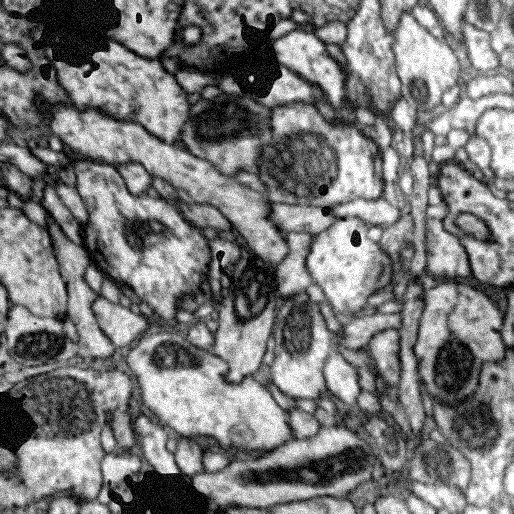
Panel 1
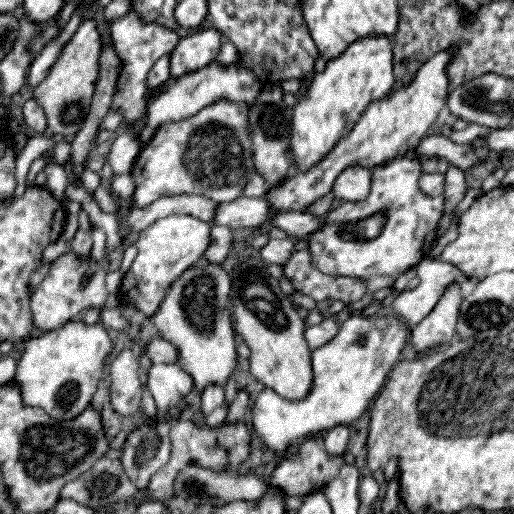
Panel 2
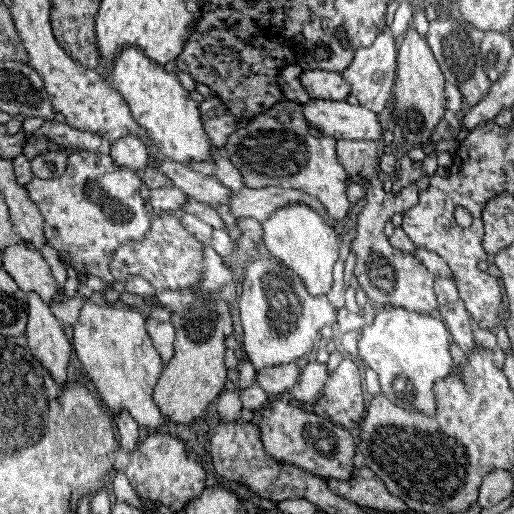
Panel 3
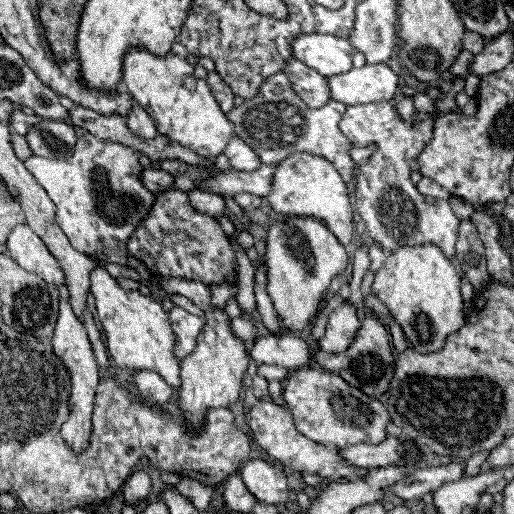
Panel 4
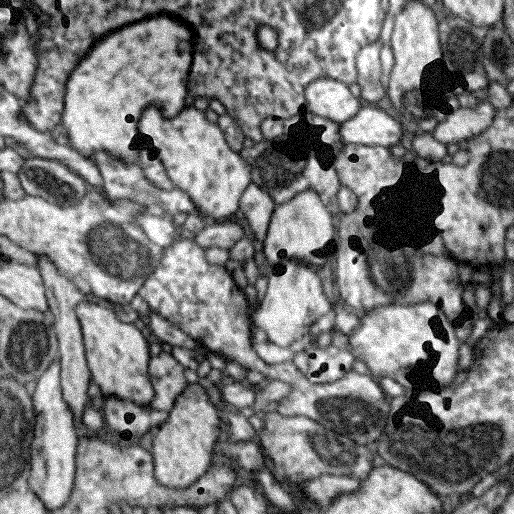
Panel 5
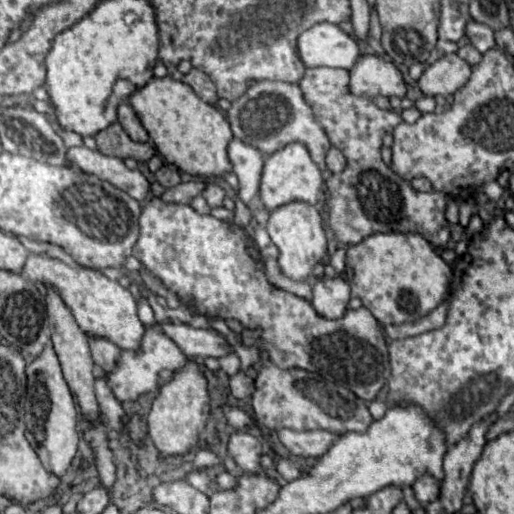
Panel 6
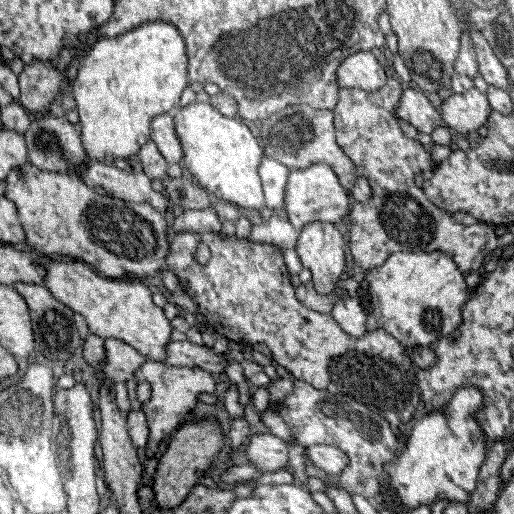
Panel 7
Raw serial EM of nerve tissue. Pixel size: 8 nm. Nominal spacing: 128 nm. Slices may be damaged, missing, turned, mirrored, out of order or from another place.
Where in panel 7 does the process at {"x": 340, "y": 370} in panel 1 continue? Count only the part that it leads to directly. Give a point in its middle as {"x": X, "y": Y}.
{"x": 347, "y": 312}

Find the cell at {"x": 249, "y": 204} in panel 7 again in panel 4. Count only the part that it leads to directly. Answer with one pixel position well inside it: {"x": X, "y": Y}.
{"x": 182, "y": 108}

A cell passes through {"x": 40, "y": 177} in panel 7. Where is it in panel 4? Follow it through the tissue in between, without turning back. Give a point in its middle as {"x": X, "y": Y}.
{"x": 98, "y": 194}

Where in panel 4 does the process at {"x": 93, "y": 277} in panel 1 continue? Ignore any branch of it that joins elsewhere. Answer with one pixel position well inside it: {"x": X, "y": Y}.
{"x": 6, "y": 211}

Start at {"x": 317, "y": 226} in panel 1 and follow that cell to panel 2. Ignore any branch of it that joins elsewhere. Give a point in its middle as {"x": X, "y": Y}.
{"x": 248, "y": 212}

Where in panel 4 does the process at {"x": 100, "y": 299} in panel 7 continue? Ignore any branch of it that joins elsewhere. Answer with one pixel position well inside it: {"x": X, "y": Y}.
{"x": 139, "y": 334}

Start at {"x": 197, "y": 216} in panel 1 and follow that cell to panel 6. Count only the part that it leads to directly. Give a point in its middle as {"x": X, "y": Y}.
{"x": 110, "y": 169}

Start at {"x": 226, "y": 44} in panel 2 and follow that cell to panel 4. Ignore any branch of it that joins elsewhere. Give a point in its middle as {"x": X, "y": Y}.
{"x": 311, "y": 86}

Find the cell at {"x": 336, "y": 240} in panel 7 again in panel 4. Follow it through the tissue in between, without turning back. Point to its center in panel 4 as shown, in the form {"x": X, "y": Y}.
{"x": 302, "y": 257}

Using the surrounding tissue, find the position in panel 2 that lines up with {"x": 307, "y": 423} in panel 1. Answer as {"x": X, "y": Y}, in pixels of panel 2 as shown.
{"x": 224, "y": 439}

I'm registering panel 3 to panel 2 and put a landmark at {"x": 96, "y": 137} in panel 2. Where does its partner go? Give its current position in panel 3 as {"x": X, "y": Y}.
{"x": 390, "y": 152}

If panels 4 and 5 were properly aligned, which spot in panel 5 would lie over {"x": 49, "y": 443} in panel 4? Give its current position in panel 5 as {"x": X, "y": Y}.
{"x": 25, "y": 493}

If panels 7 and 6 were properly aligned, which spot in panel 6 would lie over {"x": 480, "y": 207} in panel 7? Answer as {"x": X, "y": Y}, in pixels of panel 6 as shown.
{"x": 440, "y": 170}

